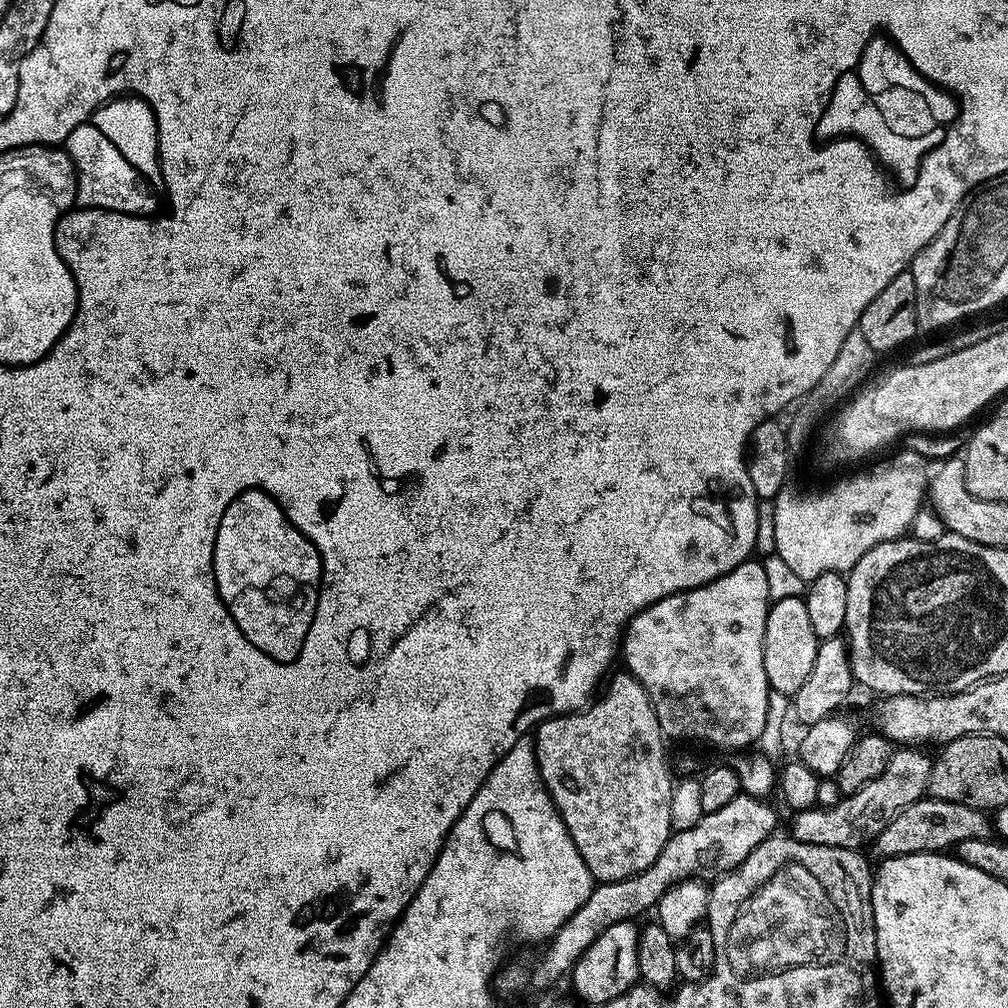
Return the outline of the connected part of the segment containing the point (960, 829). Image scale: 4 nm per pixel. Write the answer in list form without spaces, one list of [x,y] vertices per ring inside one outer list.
[[[925,798],[906,806],[906,810],[902,810],[902,814],[898,814],[898,818],[894,818],[894,822],[890,822],[890,826],[876,836],[874,849],[880,858],[923,852],[947,853],[970,838],[987,840],[993,832],[989,817],[981,809],[962,806],[958,802]]]

